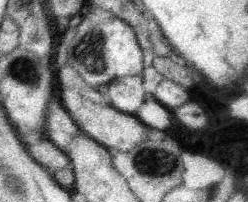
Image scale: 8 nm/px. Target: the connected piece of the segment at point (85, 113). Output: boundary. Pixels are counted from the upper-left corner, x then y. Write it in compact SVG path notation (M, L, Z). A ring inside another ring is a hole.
M61 89L61 105L65 107L65 111L69 113L69 117L73 119L73 123L79 127L79 131L85 137L95 139L97 143L101 143L103 147L107 147L109 151L131 151L137 143L145 141L145 133L147 127L133 115L125 115L119 113L117 109L109 107L109 105L97 105L91 103L87 99L83 99L77 89Z

